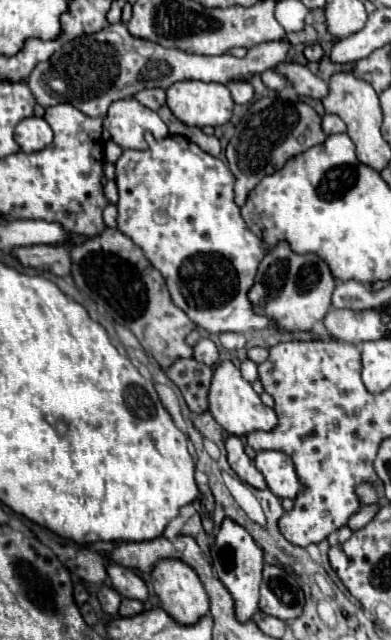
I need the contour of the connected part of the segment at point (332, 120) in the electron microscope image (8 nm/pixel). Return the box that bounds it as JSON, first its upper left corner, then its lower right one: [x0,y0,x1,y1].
[322,114,346,136]

